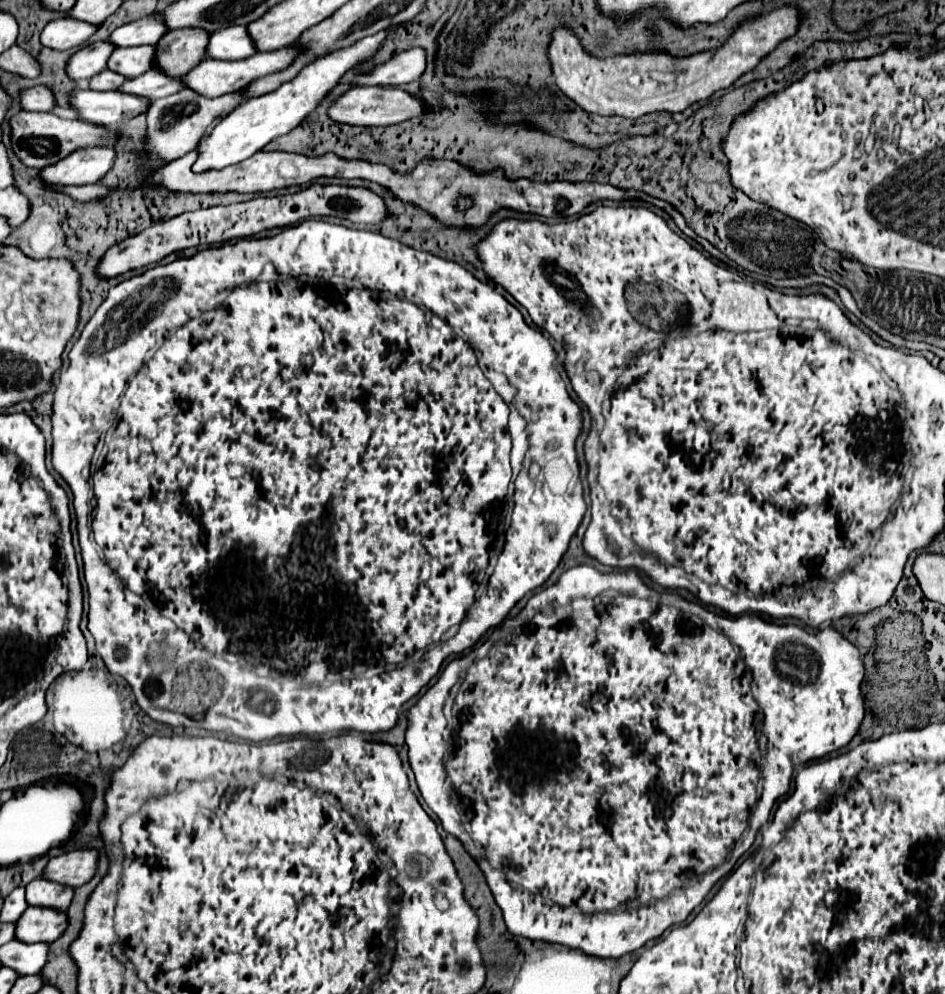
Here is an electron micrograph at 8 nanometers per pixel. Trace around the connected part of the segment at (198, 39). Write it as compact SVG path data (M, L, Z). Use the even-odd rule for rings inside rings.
M175 29L157 43L157 67L179 77L189 73L197 61L203 61L209 33L205 29Z

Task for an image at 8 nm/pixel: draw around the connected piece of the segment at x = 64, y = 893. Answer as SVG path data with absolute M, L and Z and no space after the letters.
M37 877L27 885L27 903L65 911L73 899L73 891L75 889L69 889L69 885L57 885L57 881L45 881L45 877Z

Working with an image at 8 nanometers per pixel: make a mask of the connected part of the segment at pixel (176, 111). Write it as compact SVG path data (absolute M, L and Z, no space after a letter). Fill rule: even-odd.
M183 89L181 93L175 93L171 97L163 97L151 103L147 111L147 163L153 163L157 157L167 163L183 157L185 153L193 151L197 147L197 141L205 135L207 127L215 121L231 113L237 105L245 101L245 89L239 89L237 93L227 93L221 97L201 97L199 93L193 93L191 89Z

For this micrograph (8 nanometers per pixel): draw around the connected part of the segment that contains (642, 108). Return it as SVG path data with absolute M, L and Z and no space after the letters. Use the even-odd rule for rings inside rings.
M781 5L767 13L763 19L741 21L727 41L713 51L699 51L685 57L675 57L661 49L645 53L629 53L615 57L595 57L581 47L581 41L569 29L553 29L547 57L557 87L581 105L587 113L643 117L653 111L677 113L695 101L703 101L719 89L731 87L743 73L769 55L781 41L795 35L801 21L801 9L795 5Z

